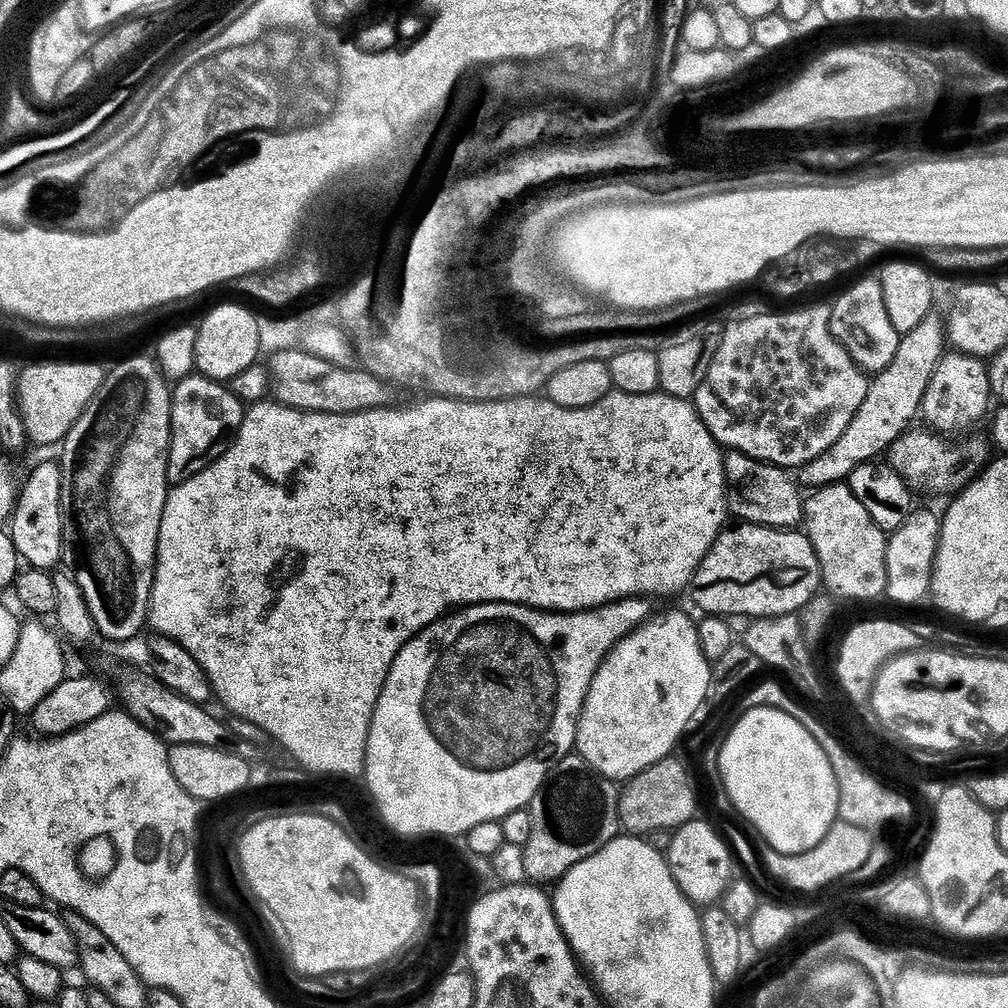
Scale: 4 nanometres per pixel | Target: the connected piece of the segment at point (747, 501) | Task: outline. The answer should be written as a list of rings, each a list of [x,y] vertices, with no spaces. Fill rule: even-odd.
[[[731,450],[724,452],[724,483],[726,485],[727,495],[730,497],[728,501],[728,510],[729,513],[733,517],[737,516],[737,521],[746,523],[746,524],[761,524],[763,528],[782,528],[785,530],[796,530],[801,527],[802,521],[804,519],[804,501],[805,497],[803,495],[800,496],[800,492],[802,493],[801,487],[797,484],[795,479],[792,480],[787,471],[782,468],[775,468],[772,464],[763,464],[761,460],[755,460],[754,458],[750,458],[746,454],[742,454],[741,452],[734,452]]]

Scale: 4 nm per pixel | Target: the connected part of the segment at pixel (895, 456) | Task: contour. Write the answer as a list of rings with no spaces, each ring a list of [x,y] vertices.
[[[909,430],[899,436],[892,443],[886,460],[892,469],[904,479],[905,484],[913,493],[921,492],[924,496],[948,496],[955,498],[984,471],[986,459],[980,448],[959,448],[948,440],[943,440],[943,435],[935,431],[916,432]]]

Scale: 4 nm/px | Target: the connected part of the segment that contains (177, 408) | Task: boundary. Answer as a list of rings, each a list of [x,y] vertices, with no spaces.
[[[193,374],[175,385],[172,394],[172,437],[170,438],[170,450],[168,451],[168,479],[173,485],[186,482],[202,470],[206,470],[218,458],[226,454],[236,434],[239,432],[246,405],[244,401],[232,393],[231,387],[225,386],[221,381],[212,380],[209,376]]]

